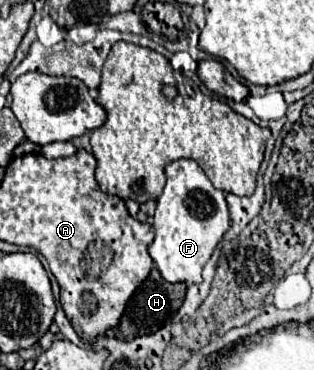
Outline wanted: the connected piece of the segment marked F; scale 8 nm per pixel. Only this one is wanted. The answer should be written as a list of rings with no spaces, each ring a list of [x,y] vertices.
[[[179,158],[165,172],[167,182],[163,194],[157,198],[153,216],[155,240],[149,246],[149,254],[167,282],[201,282],[203,266],[231,226],[229,208],[223,192],[211,184],[195,160]]]

